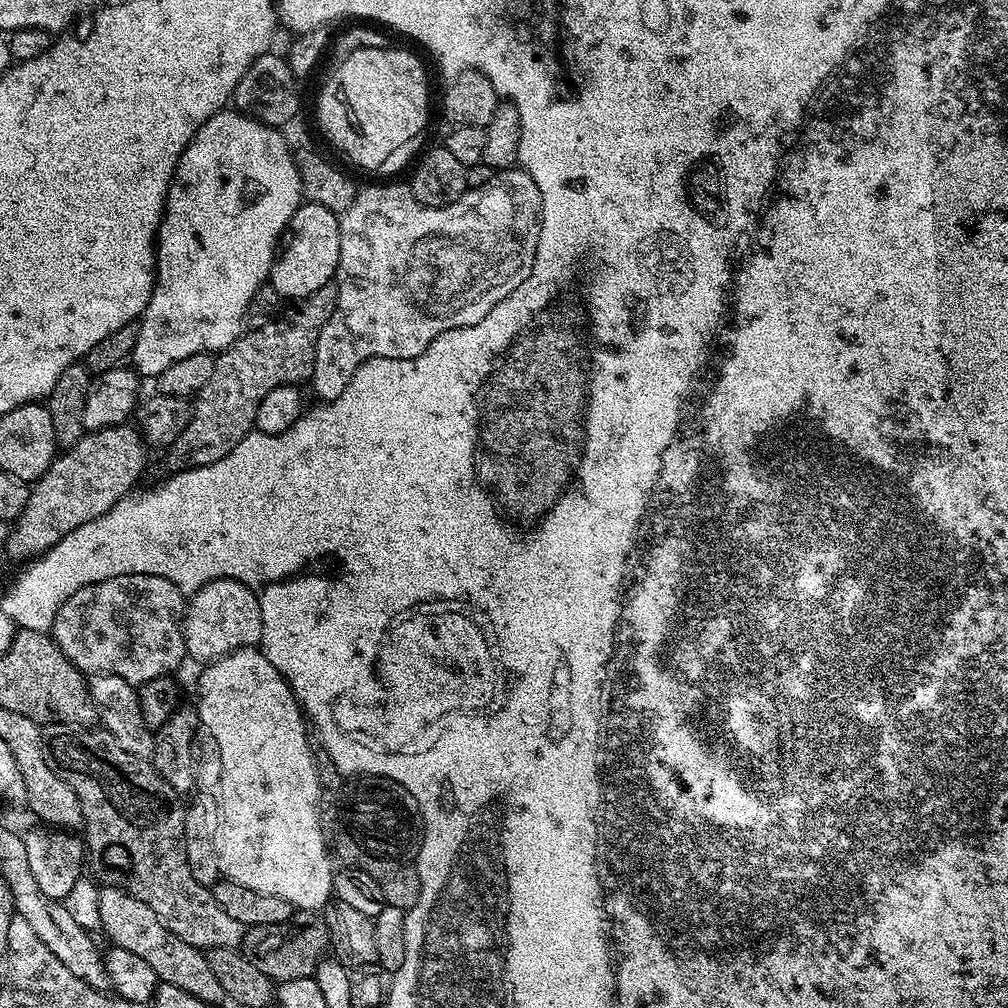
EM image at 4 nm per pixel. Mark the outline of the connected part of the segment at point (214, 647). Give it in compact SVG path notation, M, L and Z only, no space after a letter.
M223 576L191 593L184 610L184 650L189 661L211 664L239 648L259 645L262 638L262 610L256 592L247 584Z

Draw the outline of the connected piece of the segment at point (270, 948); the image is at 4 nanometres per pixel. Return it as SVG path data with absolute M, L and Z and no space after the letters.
M320 918L293 919L287 924L254 926L244 933L243 951L255 959L258 970L274 982L294 978L315 977L316 968L322 957L329 951L328 931Z

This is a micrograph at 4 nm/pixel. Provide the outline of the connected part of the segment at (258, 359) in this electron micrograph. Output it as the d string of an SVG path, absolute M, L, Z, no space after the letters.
M335 283L314 290L312 296L295 301L285 307L274 322L245 331L229 348L215 357L214 374L210 382L197 392L191 405L192 417L182 434L172 443L170 455L180 466L195 466L218 462L248 432L253 431L258 402L278 386L303 385L312 375L314 350L318 346L318 334L336 308Z

